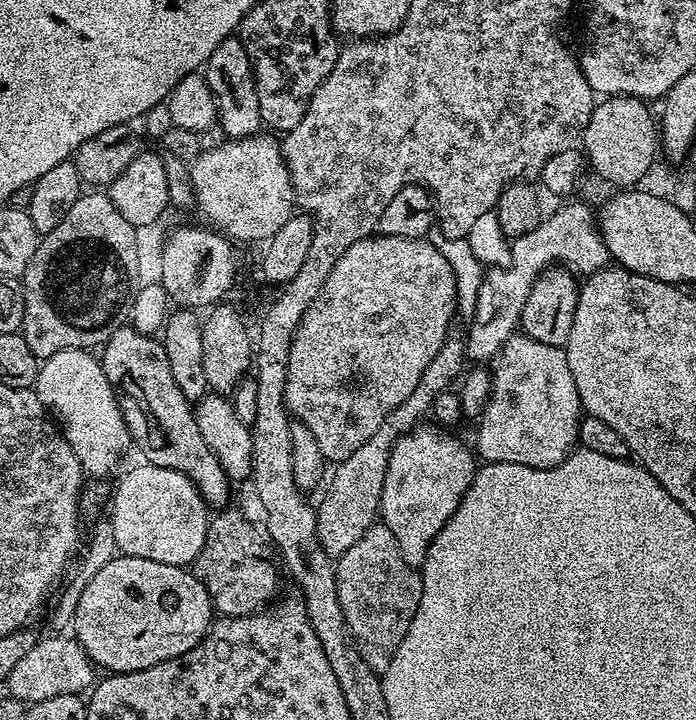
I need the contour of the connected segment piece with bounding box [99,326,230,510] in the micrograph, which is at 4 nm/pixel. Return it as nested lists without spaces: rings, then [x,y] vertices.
[[[131,326],[119,328],[112,337],[102,345],[104,356],[99,357],[100,364],[104,367],[104,372],[108,375],[108,380],[118,393],[122,418],[126,422],[129,434],[132,435],[132,443],[135,451],[140,451],[147,463],[154,466],[162,466],[170,470],[178,470],[186,474],[194,482],[196,489],[202,494],[204,503],[213,509],[220,510],[225,507],[228,500],[228,487],[230,481],[222,470],[218,458],[206,446],[202,434],[198,430],[198,422],[193,405],[178,390],[178,382],[174,382],[174,373],[170,370],[170,358],[166,354],[163,343],[156,336],[147,336]]]

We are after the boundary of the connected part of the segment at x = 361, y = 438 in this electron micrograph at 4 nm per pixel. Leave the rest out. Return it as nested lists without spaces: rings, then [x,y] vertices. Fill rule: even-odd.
[[[373,234],[365,240],[351,244],[346,250],[346,254],[342,254],[342,258],[338,258],[338,262],[334,262],[334,270],[330,270],[330,278],[326,278],[318,298],[314,298],[314,302],[310,302],[310,306],[304,311],[302,322],[294,334],[294,342],[290,346],[290,362],[284,391],[285,408],[295,419],[301,420],[310,429],[310,434],[314,434],[314,439],[318,441],[318,450],[322,450],[325,461],[339,462],[350,458],[350,454],[354,454],[354,450],[358,450],[358,446],[362,446],[362,442],[366,442],[370,438],[370,434],[374,434],[374,430],[378,430],[378,426],[382,426],[386,414],[390,414],[395,408],[402,406],[402,402],[406,402],[406,398],[410,398],[410,394],[414,394],[414,386],[418,386],[418,378],[422,378],[422,370],[426,370],[426,366],[430,366],[430,361],[434,359],[434,354],[438,354],[438,350],[442,350],[445,340],[450,335],[448,327],[451,326],[452,319],[454,321],[457,319],[456,297],[454,270],[450,266],[450,262],[446,258],[442,258],[440,251],[428,238],[415,240],[414,238],[394,238]]]

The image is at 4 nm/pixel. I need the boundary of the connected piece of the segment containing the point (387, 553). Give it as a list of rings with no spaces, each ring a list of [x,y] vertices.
[[[383,522],[371,524],[366,534],[339,556],[334,567],[338,602],[342,602],[342,614],[346,614],[346,626],[354,634],[358,654],[362,654],[370,670],[382,674],[390,666],[398,646],[402,646],[414,614],[418,614],[418,602],[422,602],[420,573],[402,558],[398,538],[390,534]]]

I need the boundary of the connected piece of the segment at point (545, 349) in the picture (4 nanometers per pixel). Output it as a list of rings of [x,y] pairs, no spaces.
[[[513,334],[500,353],[496,366],[492,372],[488,405],[478,417],[480,429],[476,432],[475,451],[493,464],[510,462],[531,468],[558,466],[577,447],[582,419],[580,395],[574,386],[574,374],[570,374],[570,362],[566,362],[564,349],[546,346],[546,342],[538,342],[523,334]]]

